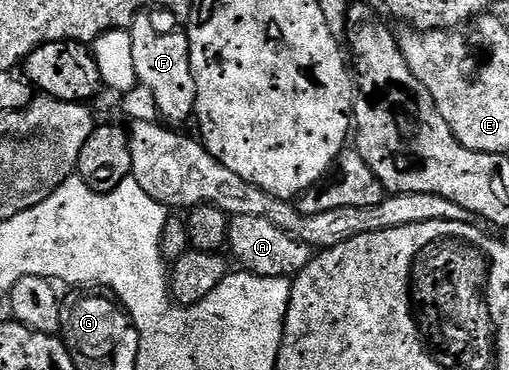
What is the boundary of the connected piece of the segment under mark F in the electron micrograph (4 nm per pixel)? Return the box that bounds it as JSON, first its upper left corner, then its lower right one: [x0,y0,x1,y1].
[129,16,196,127]

